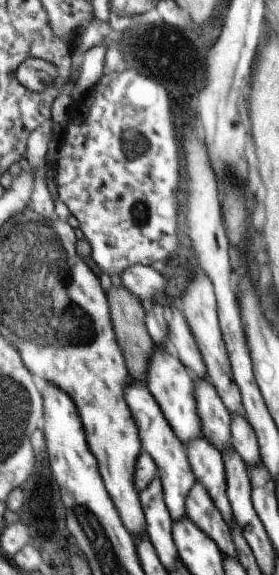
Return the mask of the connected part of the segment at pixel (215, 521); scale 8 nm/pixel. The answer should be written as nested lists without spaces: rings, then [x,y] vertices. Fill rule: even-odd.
[[[198,481],[193,484],[187,496],[186,518],[215,542],[223,558],[236,556],[228,526],[224,524],[220,512],[214,508],[212,500],[208,498],[206,490],[200,486]]]

